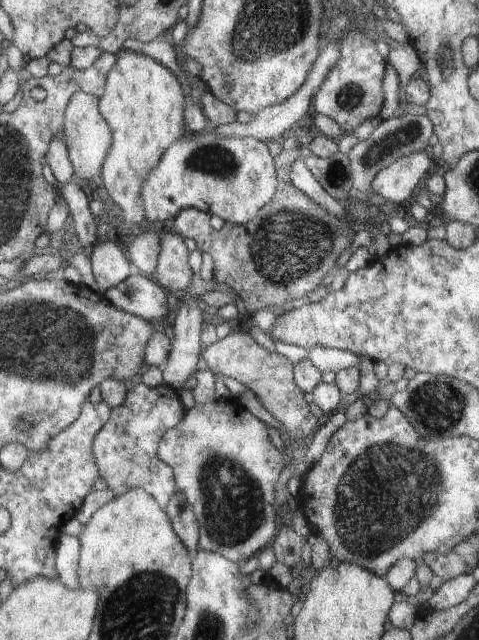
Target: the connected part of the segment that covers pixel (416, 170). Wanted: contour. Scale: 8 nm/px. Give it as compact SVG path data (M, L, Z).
M419 150L409 156L401 156L387 168L381 168L371 184L371 192L379 194L390 203L400 205L413 196L413 190L423 180L431 160L427 152Z

